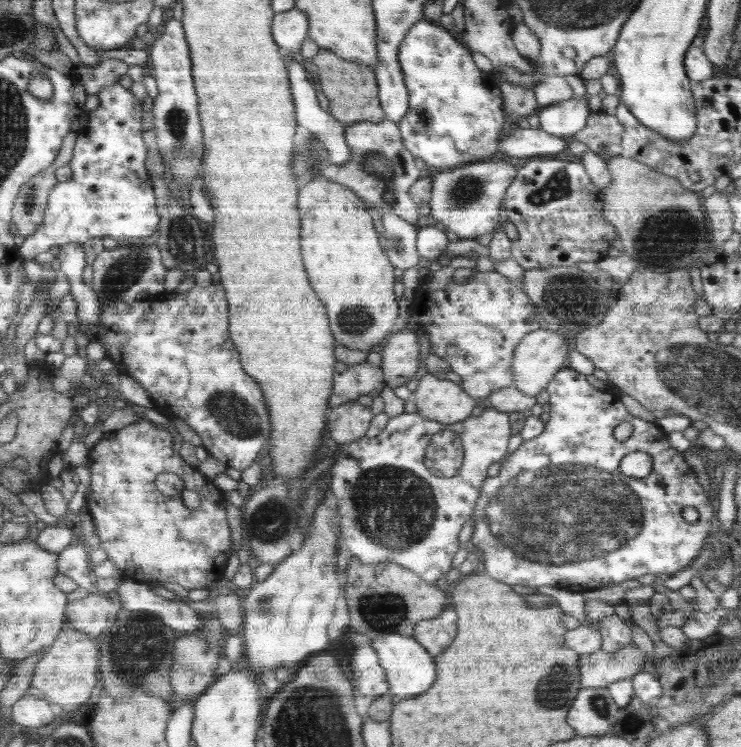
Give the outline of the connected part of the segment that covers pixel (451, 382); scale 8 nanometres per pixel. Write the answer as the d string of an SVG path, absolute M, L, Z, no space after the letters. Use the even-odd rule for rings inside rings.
M430 373L419 379L412 398L420 416L448 426L471 419L476 416L476 408L483 405L480 399L464 392L457 378L442 380Z

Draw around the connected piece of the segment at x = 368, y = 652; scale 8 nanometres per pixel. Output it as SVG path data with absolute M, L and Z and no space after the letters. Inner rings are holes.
M368 644L355 648L349 658L352 682L358 696L369 696L374 701L385 694L390 694L384 668L380 666L376 650Z

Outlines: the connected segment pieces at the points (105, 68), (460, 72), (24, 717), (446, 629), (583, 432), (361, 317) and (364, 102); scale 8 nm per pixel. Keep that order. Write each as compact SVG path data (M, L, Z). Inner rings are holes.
M116 58L103 59L95 67L80 64L75 70L79 72L80 80L88 94L98 94L103 88L108 88L127 74L129 64Z
M422 19L408 31L406 38L399 47L399 63L402 65L403 76L410 93L410 108L399 125L403 135L403 143L413 157L421 158L427 167L438 171L454 169L458 164L472 164L486 161L490 156L497 156L498 130L504 126L502 116L502 98L500 89L494 78L488 72L480 72L472 60L468 48L458 44L454 34L434 22L424 22Z
M26 694L13 706L13 718L24 727L37 729L56 721L56 714L50 707L46 699Z
M449 605L434 619L423 621L416 626L415 639L420 640L420 645L428 650L431 657L438 656L456 636L456 616L457 612L453 605Z
M563 367L554 375L554 378L548 383L547 391L550 396L550 419L545 422L542 434L530 440L523 441L518 450L512 452L506 460L502 461L498 475L488 477L486 482L481 486L479 499L476 501L477 507L475 508L475 514L472 515L474 530L470 540L472 540L472 544L474 544L476 548L479 548L480 553L484 556L484 569L486 573L492 576L492 578L504 581L504 584L509 584L510 586L530 586L530 588L553 586L583 593L590 589L601 589L602 587L606 588L611 585L620 584L621 582L644 576L644 574L658 575L660 573L666 573L672 576L678 572L678 570L682 570L682 568L686 569L686 566L698 556L700 548L702 548L704 542L706 542L706 536L708 536L708 530L710 530L710 520L712 520L712 516L714 516L714 508L712 508L712 504L708 502L708 498L706 498L706 494L704 494L704 490L702 490L702 486L696 482L696 476L694 476L692 468L686 466L684 458L680 456L680 451L672 448L668 432L664 431L656 423L630 415L630 413L626 411L626 407L624 407L622 401L620 401L617 393L608 390L601 391L592 387L592 385L588 383L584 373L576 372L575 369L571 369L570 367ZM620 422L630 422L633 428L630 437L624 441L618 441L613 435L614 428L616 428ZM638 450L650 454L653 465L652 472L650 472L648 476L636 480L622 474L620 463L624 456ZM685 506L693 506L697 509L699 514L697 523L688 523L682 517L682 509Z
M320 175L316 178L306 181L300 188L298 194L298 212L300 212L301 226L300 230L300 246L302 246L302 258L304 258L304 266L308 276L312 276L312 288L318 294L319 300L323 304L328 304L327 317L331 319L331 329L335 333L336 344L346 346L350 349L363 350L368 352L374 345L380 344L391 332L396 332L397 328L401 327L400 318L400 298L395 296L395 282L401 280L401 276L396 276L396 267L391 263L390 257L387 255L387 250L384 249L384 244L380 244L380 234L374 231L374 222L377 220L372 217L371 208L366 200L361 200L351 189L346 189L343 185L330 182L324 176Z
M320 49L310 60L314 63L315 83L329 100L329 113L346 125L354 123L379 123L386 118L379 101L378 78L370 65L346 60L328 49Z

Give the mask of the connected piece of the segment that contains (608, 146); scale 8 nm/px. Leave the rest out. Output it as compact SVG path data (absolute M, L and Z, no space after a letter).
M606 112L593 113L588 117L586 126L571 138L583 142L600 158L609 161L622 152L621 138L624 126L618 122L616 115Z

